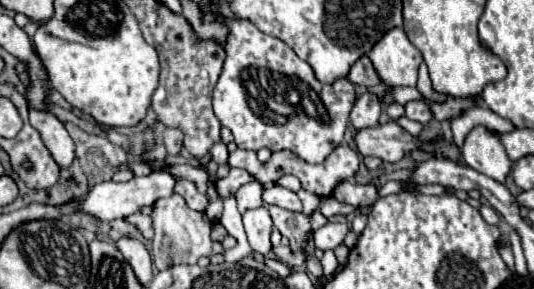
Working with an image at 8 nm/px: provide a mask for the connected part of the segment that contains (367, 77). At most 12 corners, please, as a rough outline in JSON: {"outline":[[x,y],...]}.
{"outline":[[367,56],[351,66],[353,84],[375,86],[381,82]]}

